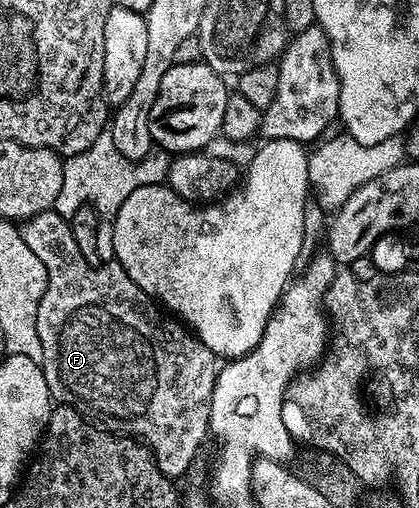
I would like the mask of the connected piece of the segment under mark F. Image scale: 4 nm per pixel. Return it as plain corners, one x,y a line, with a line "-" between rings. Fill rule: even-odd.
54,210
42,212
37,216
31,217
30,220
22,221
18,225
18,230
25,242
25,246
29,246
29,250
33,250
33,254
37,254
37,258
41,258
41,266
45,266
47,271
45,294
37,306
37,338
41,338
41,350
43,351
41,367
45,374
45,382
51,391
52,401
69,408
76,408
78,412
84,414
92,412
93,415
99,416
98,423
106,428
107,431
130,436
146,444
155,455
157,466
166,476
180,478
179,476
185,475
190,470
191,463
194,462
195,455
198,454
199,447
203,444
203,439
208,439
209,436
211,399
214,396
215,378
217,375
217,357
199,341
199,337
190,328
180,323
174,315
164,311
156,301
143,293
136,284
130,282
115,284
117,268
114,263
107,262
102,266
89,266
77,248
71,233
70,223
-
87,304
99,304
99,312
103,316
87,316

